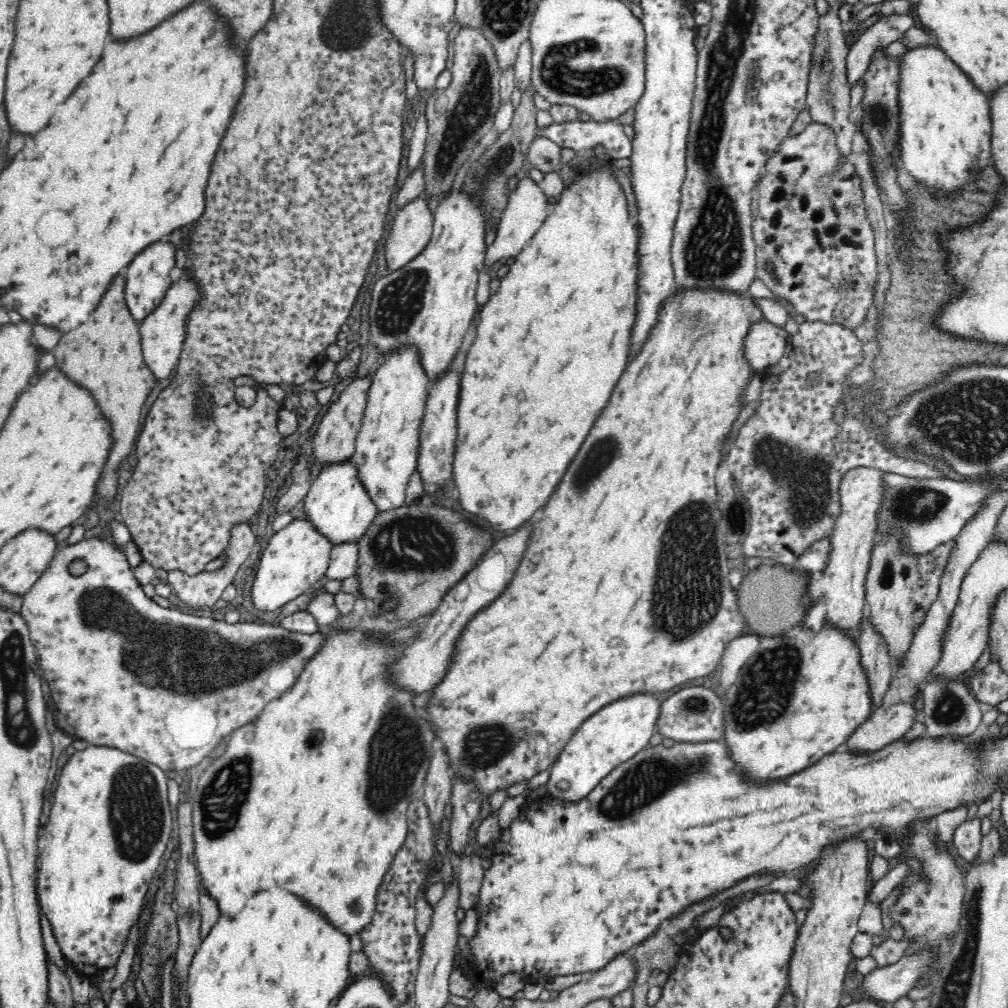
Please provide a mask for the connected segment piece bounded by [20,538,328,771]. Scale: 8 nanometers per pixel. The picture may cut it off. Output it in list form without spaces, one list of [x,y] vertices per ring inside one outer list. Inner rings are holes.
[[[82,539],[74,545],[68,545],[53,556],[48,568],[42,576],[31,586],[23,596],[20,614],[28,625],[31,641],[36,644],[35,651],[39,658],[39,665],[51,691],[51,700],[56,708],[56,722],[60,722],[58,729],[73,739],[85,740],[90,746],[106,746],[116,748],[136,756],[146,762],[155,764],[165,770],[190,770],[200,761],[206,759],[218,747],[222,740],[226,740],[238,728],[252,722],[264,706],[276,698],[280,698],[300,676],[308,661],[321,649],[328,633],[314,632],[314,634],[300,634],[286,630],[282,626],[258,625],[254,622],[237,622],[230,624],[212,618],[189,615],[175,609],[167,609],[154,602],[142,591],[138,583],[133,566],[127,556],[113,543],[100,539]]]

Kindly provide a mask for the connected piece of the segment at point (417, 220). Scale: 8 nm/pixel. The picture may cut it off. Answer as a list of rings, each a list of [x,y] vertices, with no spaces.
[[[422,197],[398,209],[386,238],[388,273],[406,267],[427,248],[433,233],[432,213]]]

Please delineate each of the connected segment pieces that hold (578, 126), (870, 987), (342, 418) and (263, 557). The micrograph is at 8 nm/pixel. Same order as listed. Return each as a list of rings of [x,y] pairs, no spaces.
[[[616,120],[572,121],[548,126],[536,126],[536,134],[553,140],[562,148],[572,150],[604,148],[611,159],[628,159],[632,154],[632,141]]]
[[[928,951],[903,956],[892,965],[876,967],[870,974],[864,974],[859,986],[870,1000],[893,1003],[915,988],[914,982],[924,974],[930,962]]]
[[[370,377],[356,378],[354,382],[350,383],[344,389],[344,392],[341,392],[340,396],[330,404],[329,408],[323,411],[324,415],[311,440],[311,456],[315,462],[319,462],[323,465],[322,468],[351,460],[355,451],[355,438],[358,436],[358,430],[360,430],[371,383],[372,380]]]
[[[308,519],[294,520],[275,532],[260,554],[251,586],[251,604],[258,610],[272,612],[300,594],[318,587],[324,581],[332,549],[332,543],[316,532]]]

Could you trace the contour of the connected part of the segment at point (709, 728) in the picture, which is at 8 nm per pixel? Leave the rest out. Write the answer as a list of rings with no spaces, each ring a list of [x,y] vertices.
[[[692,686],[692,688],[675,692],[660,704],[655,733],[659,733],[664,739],[674,740],[676,743],[698,744],[722,740],[724,721],[721,699],[722,696],[700,686]]]

